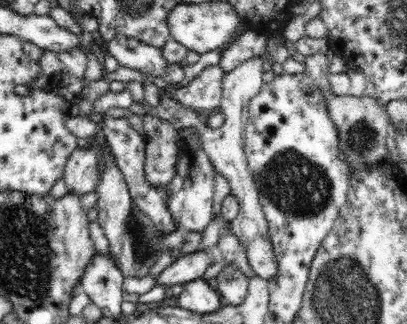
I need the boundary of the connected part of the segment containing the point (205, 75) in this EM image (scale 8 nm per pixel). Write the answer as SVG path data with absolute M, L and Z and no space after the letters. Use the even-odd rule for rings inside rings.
M219 66L206 67L184 86L168 82L158 92L159 99L171 98L178 101L197 115L204 115L204 125L209 126L208 118L220 110L222 81L224 73Z

